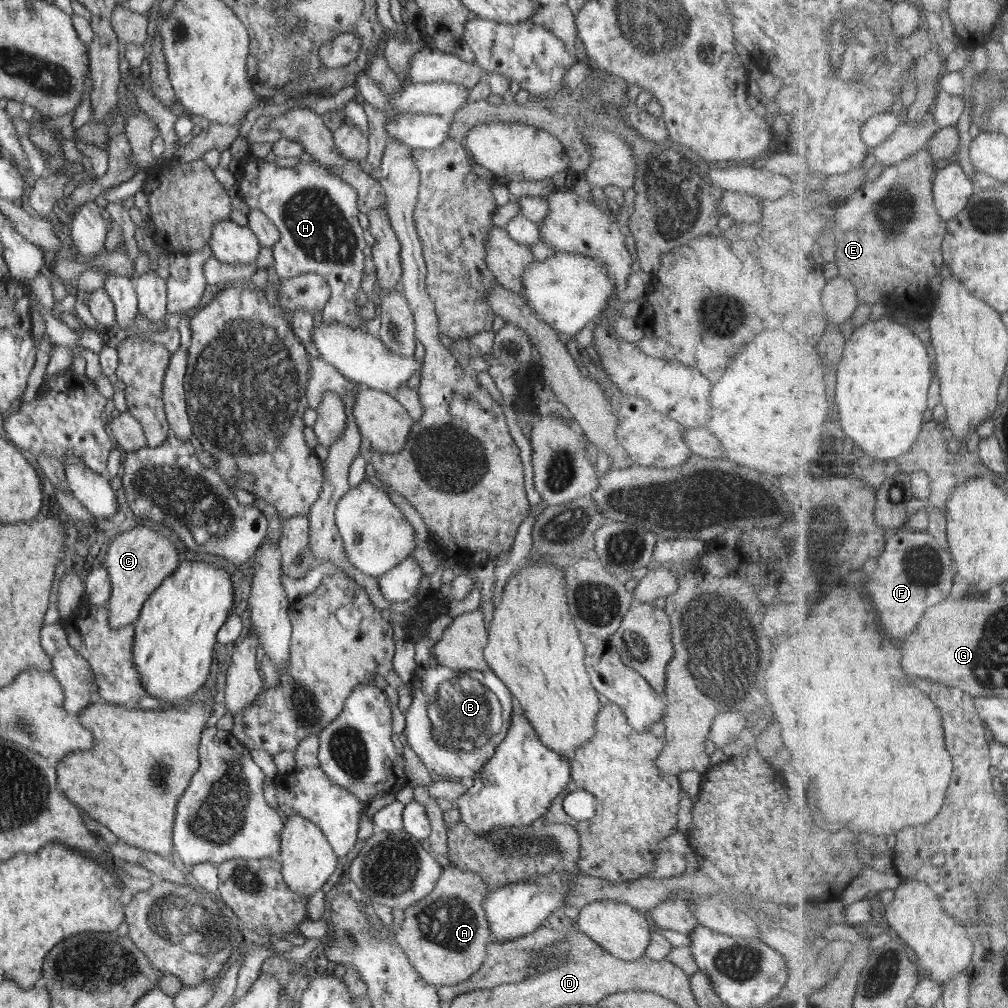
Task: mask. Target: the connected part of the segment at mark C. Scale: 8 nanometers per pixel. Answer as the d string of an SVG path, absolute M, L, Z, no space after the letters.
M140 523L129 532L120 533L109 547L104 565L111 580L111 597L106 604L110 630L122 630L121 626L136 622L144 603L151 597L162 581L170 578L179 566L178 550L157 526Z

